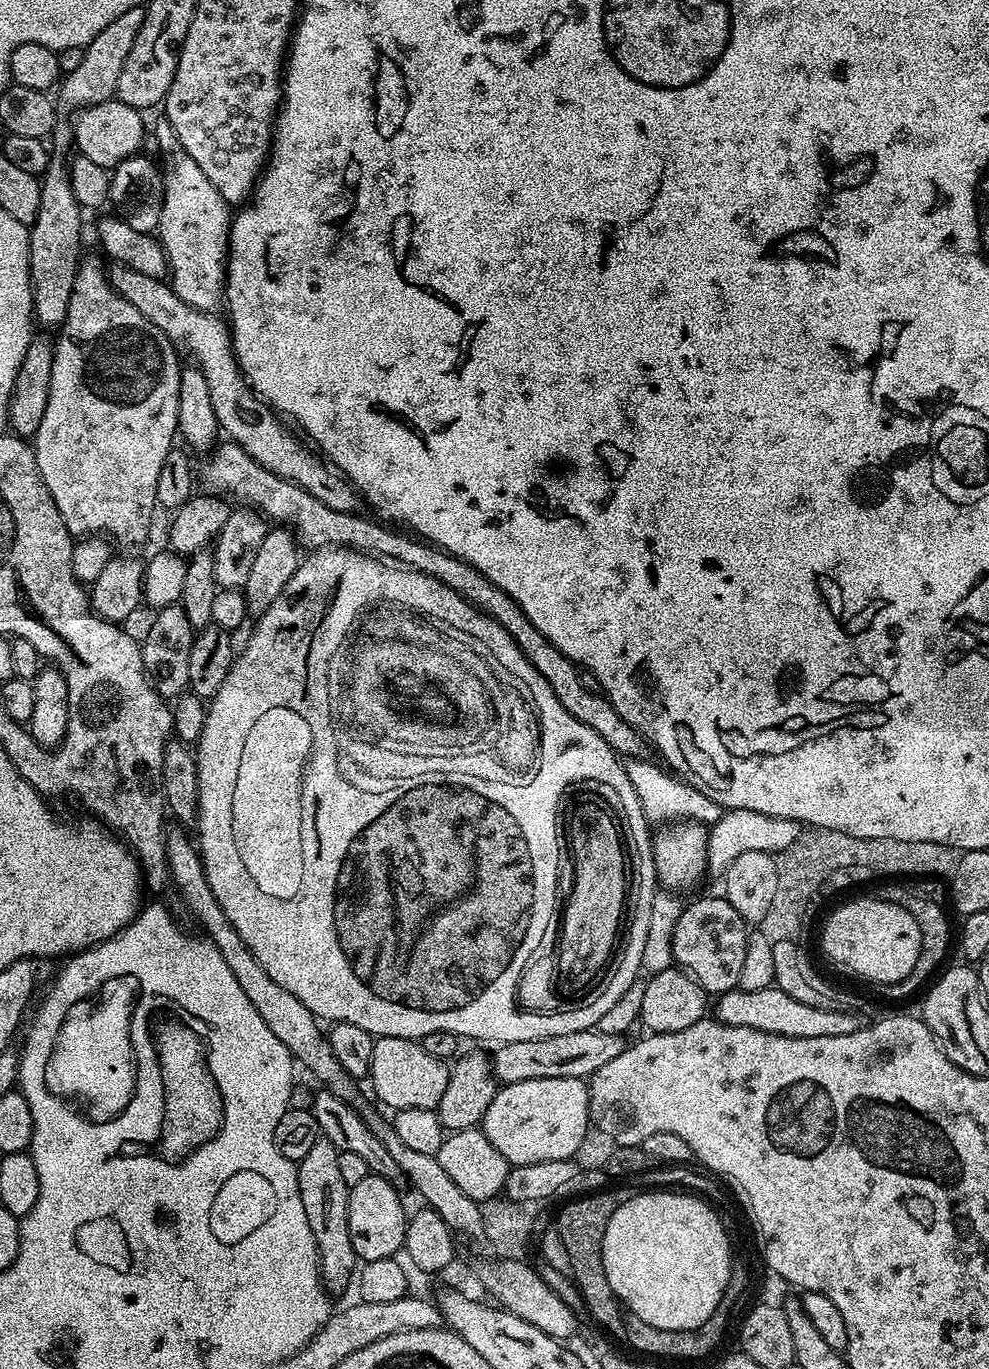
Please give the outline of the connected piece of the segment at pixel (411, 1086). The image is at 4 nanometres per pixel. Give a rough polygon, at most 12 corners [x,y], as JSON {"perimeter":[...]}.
{"perimeter":[[382,1036],[370,1081],[391,1110],[436,1110],[449,1069]]}

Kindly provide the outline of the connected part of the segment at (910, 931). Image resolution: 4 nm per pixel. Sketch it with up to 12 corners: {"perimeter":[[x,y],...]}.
{"perimeter":[[887,898],[848,900],[820,944],[864,980],[897,984],[922,934]]}

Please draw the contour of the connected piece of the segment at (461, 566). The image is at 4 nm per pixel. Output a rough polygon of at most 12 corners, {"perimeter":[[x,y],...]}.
{"perimeter":[[220,442],[209,493],[237,496],[301,549],[355,548],[438,578],[514,638],[546,688],[617,756],[646,741],[482,570],[330,510]]}

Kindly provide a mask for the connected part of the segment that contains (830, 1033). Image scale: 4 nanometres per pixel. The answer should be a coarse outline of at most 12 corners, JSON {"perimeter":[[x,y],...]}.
{"perimeter":[[778,987],[719,993],[715,1019],[786,1038],[838,1038],[857,1013],[818,1010]]}

